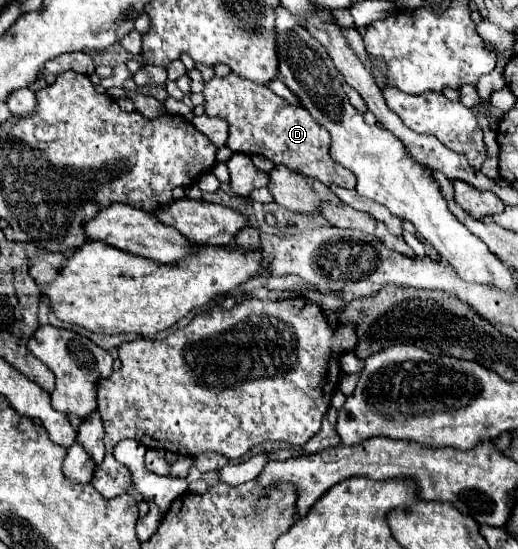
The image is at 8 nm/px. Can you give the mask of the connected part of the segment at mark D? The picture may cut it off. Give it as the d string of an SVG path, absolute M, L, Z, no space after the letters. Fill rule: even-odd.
M228 73L226 77L218 77L214 75L210 81L204 83L204 109L208 117L218 117L224 119L228 123L228 139L226 139L226 147L234 153L248 153L248 155L264 155L266 159L270 159L274 165L286 165L298 173L304 173L308 177L314 177L318 181L322 181L324 185L342 185L346 189L354 189L356 185L356 177L344 169L342 165L336 165L336 161L332 161L328 149L330 149L330 137L328 131L324 127L318 125L318 121L300 105L292 105L286 99L274 95L268 87L258 85L254 81L248 81L236 73Z

